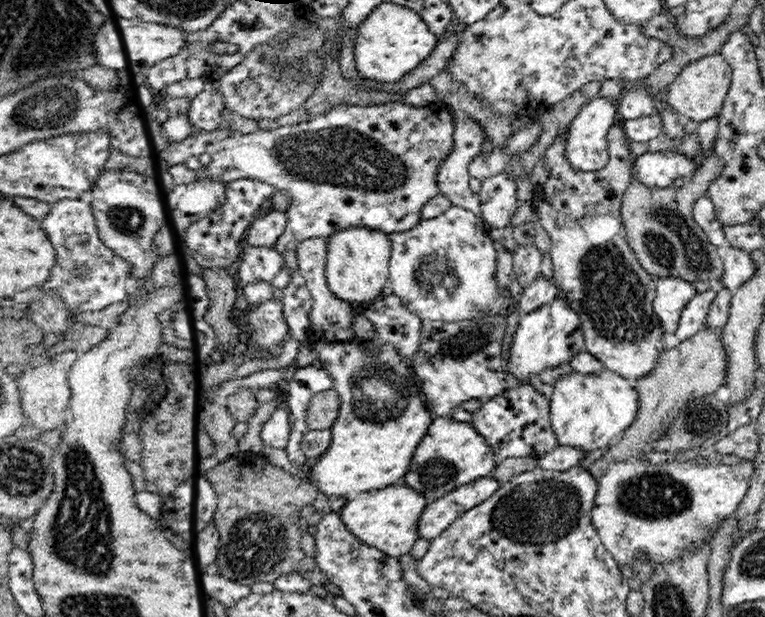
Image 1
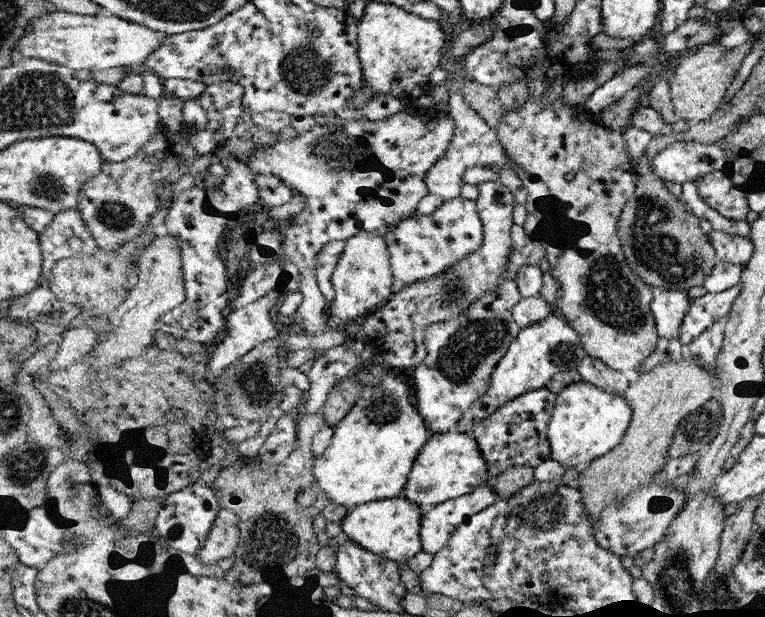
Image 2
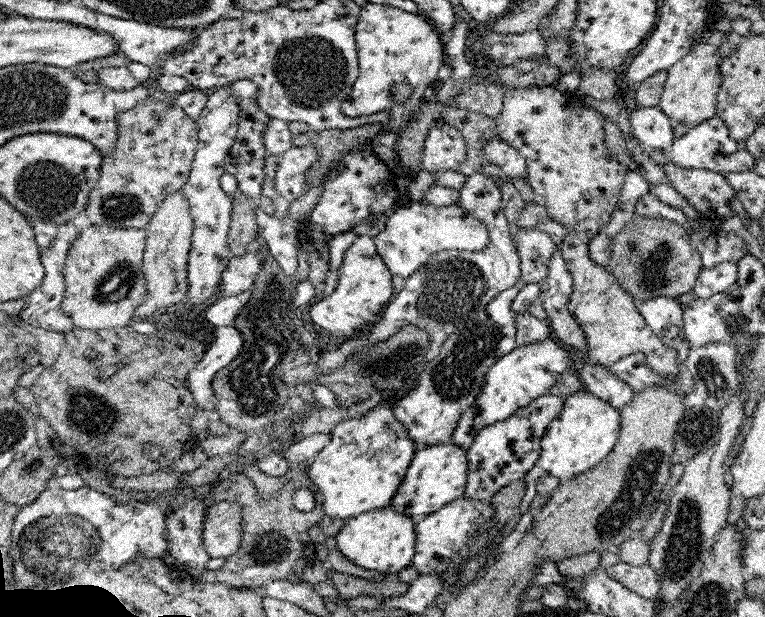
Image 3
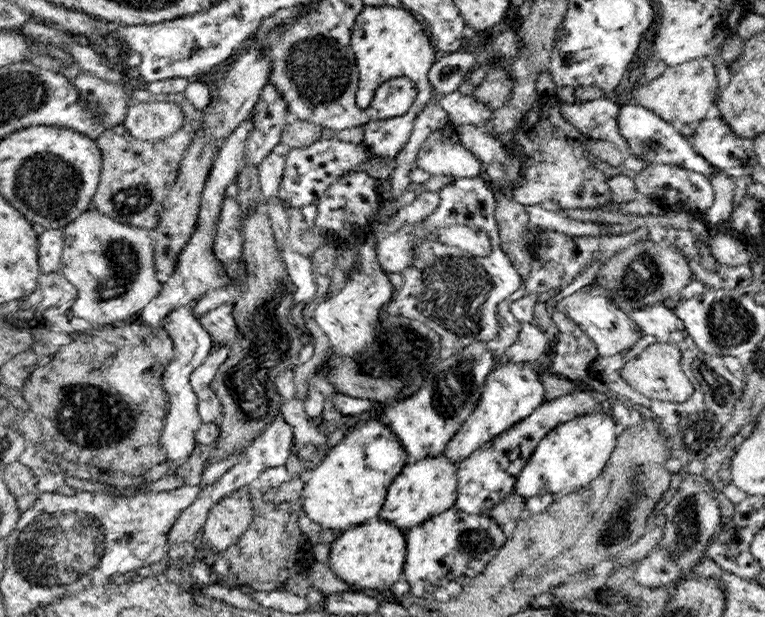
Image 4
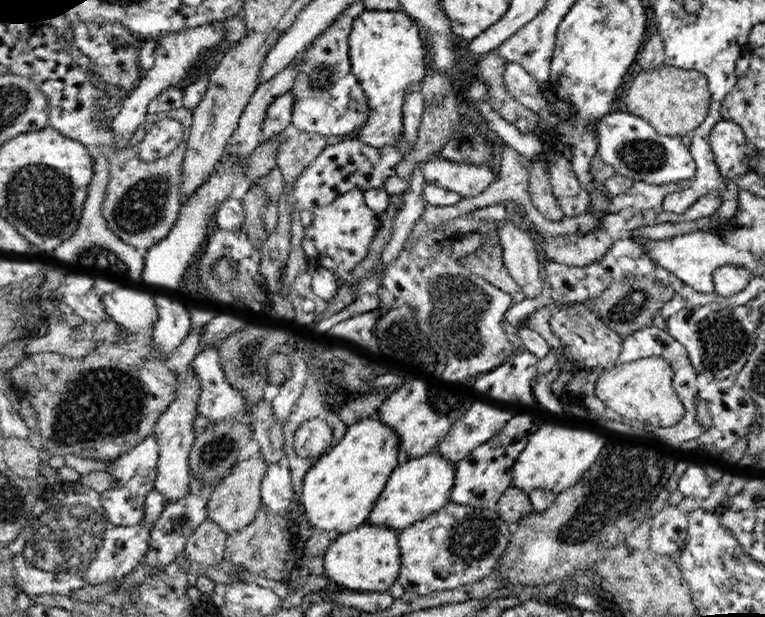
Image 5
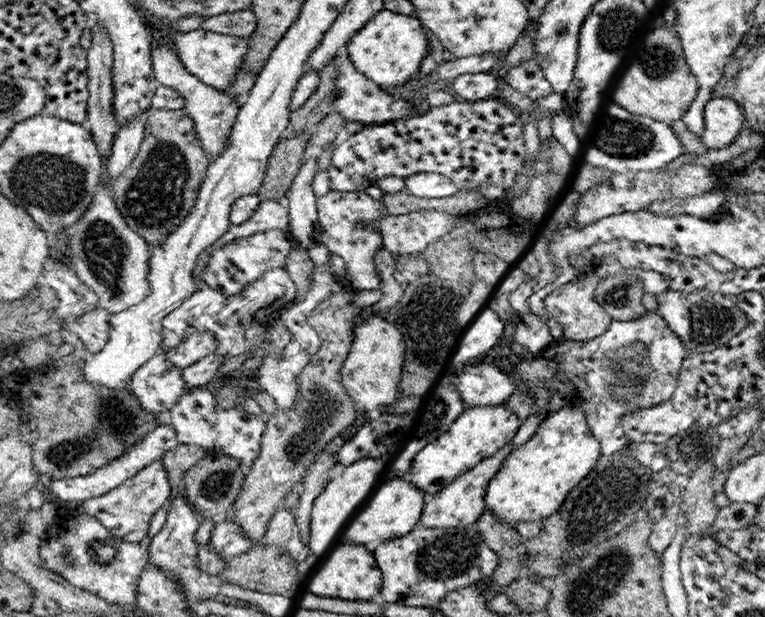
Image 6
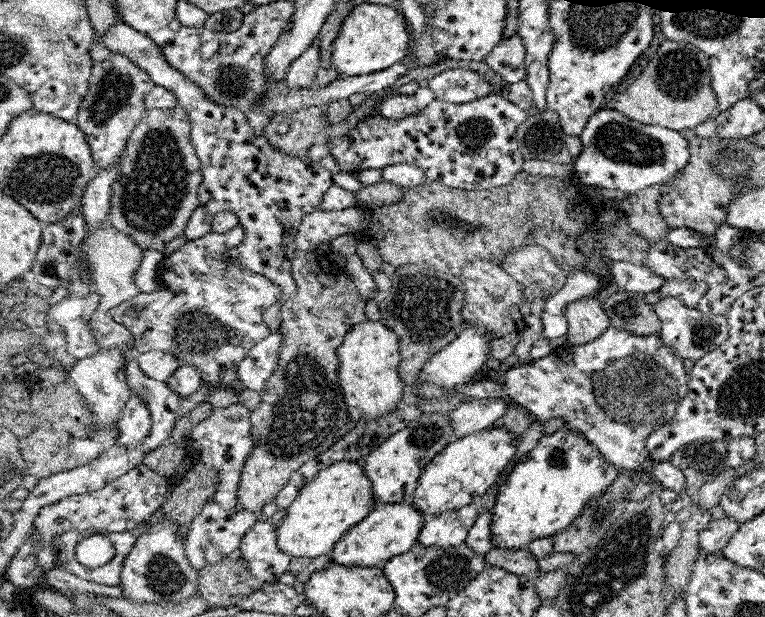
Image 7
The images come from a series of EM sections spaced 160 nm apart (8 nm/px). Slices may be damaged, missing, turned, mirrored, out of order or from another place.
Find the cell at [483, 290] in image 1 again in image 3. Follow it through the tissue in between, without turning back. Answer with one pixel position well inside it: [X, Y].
[414, 233]

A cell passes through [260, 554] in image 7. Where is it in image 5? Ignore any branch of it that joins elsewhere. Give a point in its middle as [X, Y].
[278, 488]

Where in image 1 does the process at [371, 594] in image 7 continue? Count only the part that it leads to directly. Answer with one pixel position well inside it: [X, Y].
[387, 519]

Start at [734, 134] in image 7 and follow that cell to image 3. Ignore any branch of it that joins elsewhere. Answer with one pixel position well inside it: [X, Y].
[708, 146]

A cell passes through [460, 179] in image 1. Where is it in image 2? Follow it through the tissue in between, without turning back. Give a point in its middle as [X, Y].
[476, 145]

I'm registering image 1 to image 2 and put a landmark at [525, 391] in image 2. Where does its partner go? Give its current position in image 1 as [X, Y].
[520, 392]

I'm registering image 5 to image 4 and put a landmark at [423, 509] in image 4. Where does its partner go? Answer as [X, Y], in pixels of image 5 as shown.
[427, 494]

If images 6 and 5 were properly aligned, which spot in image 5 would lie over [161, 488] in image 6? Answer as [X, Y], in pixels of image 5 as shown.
[154, 470]

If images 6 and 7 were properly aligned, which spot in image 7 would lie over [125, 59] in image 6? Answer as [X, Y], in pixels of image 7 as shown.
[121, 57]

